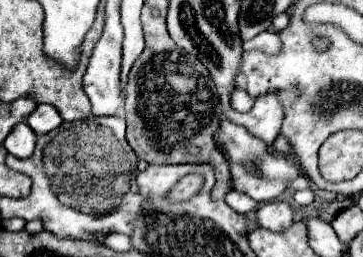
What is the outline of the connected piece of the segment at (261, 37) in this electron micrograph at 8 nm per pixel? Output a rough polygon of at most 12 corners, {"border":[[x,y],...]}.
{"border":[[263,31],[245,41],[243,49],[279,51],[277,33]]}

